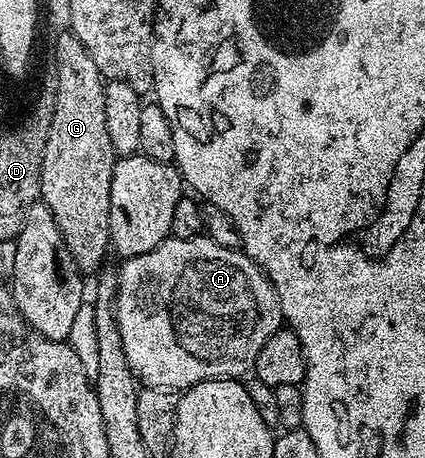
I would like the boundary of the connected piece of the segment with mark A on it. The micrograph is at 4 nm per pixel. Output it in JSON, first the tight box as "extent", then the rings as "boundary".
{"extent":[114,234,283,393],"boundary":[[[206,234],[198,235],[195,239],[168,237],[149,253],[141,253],[140,255],[124,258],[122,263],[123,268],[118,268],[117,271],[114,305],[115,321],[120,333],[121,345],[125,351],[125,361],[129,361],[131,374],[135,376],[140,384],[149,387],[162,387],[164,391],[172,393],[182,393],[188,387],[196,387],[197,384],[204,383],[207,379],[238,380],[240,377],[246,376],[254,368],[257,361],[257,353],[261,351],[261,345],[265,345],[265,341],[269,337],[273,337],[273,333],[280,330],[283,323],[279,299],[275,295],[275,288],[271,286],[267,276],[255,266],[254,261],[242,250],[225,249],[208,239]]]}

